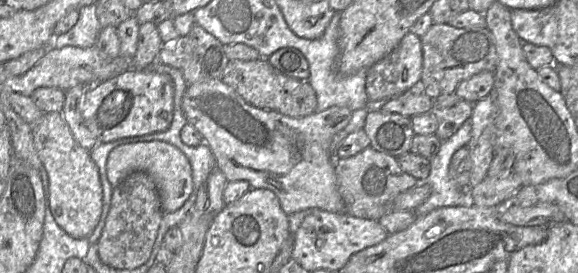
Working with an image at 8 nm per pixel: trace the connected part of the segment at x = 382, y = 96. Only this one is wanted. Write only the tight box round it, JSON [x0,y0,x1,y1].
[366,31,423,108]

